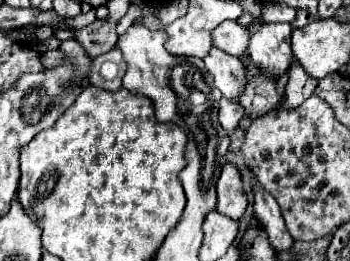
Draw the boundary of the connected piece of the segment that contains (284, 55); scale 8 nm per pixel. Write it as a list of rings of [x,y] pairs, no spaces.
[[[262,23],[262,27],[250,37],[248,53],[258,67],[266,67],[270,75],[284,75],[292,63],[290,31],[286,23]]]

